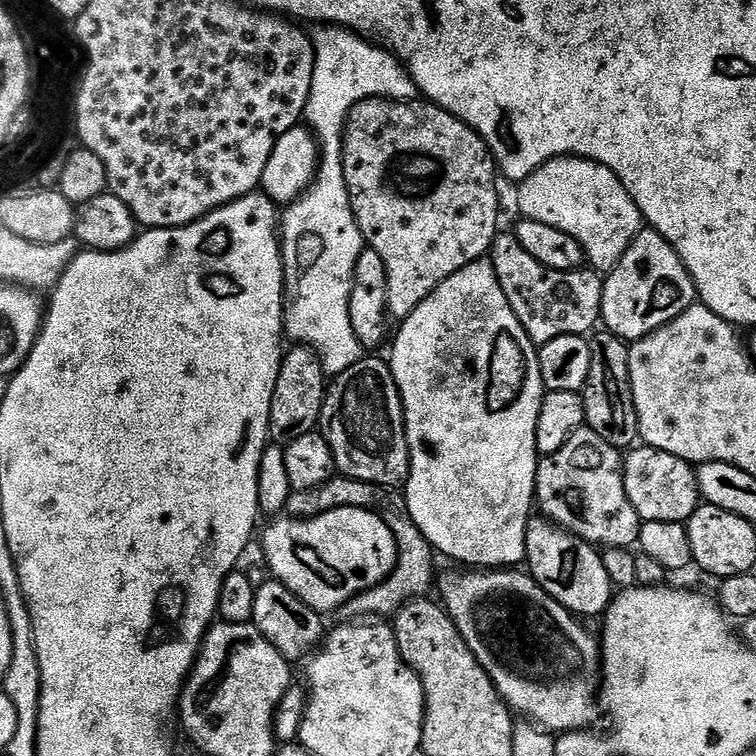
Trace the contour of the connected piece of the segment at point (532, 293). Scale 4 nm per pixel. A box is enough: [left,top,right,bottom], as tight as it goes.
[490,232,604,346]

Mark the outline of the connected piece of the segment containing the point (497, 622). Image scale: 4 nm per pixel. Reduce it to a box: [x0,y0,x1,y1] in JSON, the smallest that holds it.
[440,570,602,734]

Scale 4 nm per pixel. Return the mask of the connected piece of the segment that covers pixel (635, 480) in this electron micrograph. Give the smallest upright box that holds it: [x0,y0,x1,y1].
[623,446,702,524]

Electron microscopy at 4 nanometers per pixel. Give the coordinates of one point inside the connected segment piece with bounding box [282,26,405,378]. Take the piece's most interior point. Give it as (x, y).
(321, 240)

